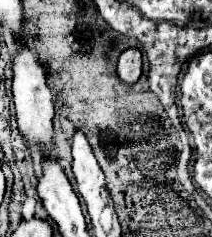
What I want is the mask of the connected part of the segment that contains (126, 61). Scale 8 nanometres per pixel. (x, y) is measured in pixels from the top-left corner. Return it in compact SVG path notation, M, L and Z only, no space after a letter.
M126 49L122 51L118 59L118 77L126 85L134 85L142 75L142 53L138 49Z

